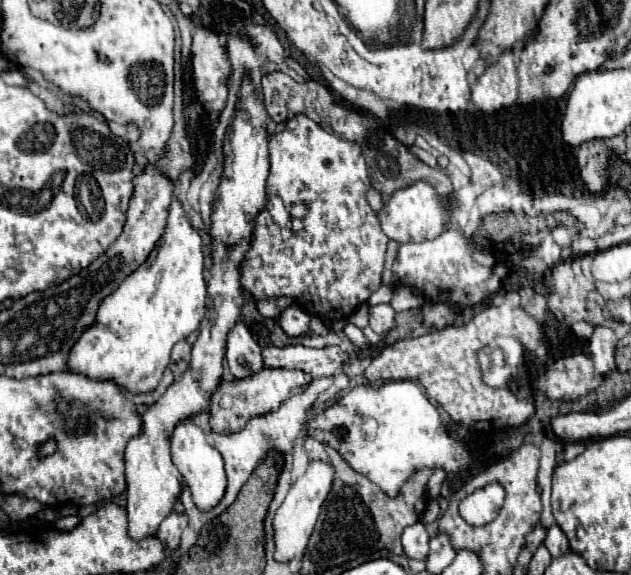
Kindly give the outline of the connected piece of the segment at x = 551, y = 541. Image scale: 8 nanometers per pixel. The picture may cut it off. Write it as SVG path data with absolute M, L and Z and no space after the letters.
M553 525L549 531L547 531L547 537L545 537L545 547L549 549L551 557L561 557L563 553L569 553L569 541L565 537L565 533Z

